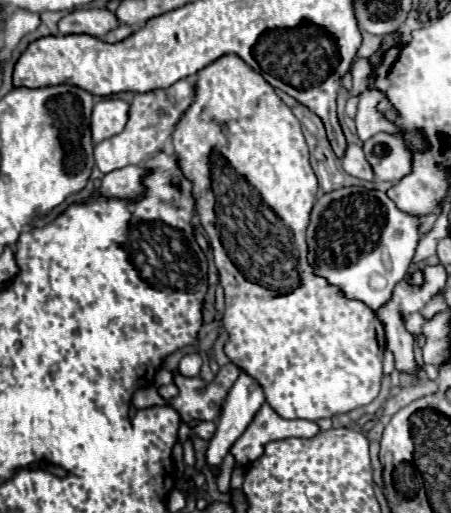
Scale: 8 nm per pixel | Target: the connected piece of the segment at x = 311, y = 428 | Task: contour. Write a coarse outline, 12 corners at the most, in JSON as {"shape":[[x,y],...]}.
{"shape":[[263,403],[231,453],[249,465],[271,441],[309,439],[315,421],[283,419]]}

